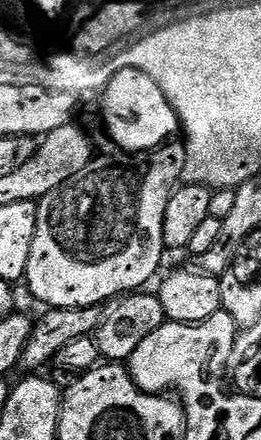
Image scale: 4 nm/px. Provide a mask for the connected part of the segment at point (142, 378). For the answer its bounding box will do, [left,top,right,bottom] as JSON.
[127,310,239,394]

